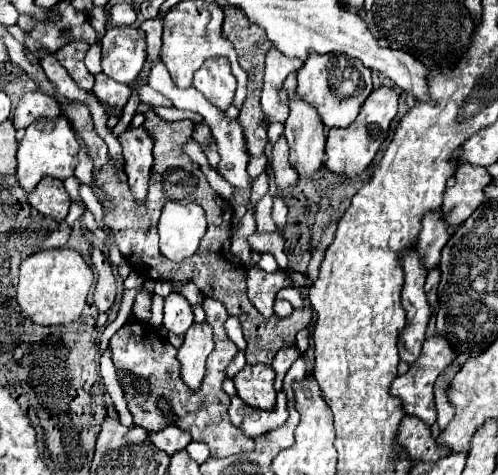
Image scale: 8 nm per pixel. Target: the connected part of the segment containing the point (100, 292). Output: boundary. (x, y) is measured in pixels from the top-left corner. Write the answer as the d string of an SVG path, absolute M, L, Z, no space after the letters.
M94 248L92 252L92 264L96 272L96 290L94 290L94 304L100 312L106 312L114 304L116 296L116 276L114 266L106 258L106 254L100 248Z

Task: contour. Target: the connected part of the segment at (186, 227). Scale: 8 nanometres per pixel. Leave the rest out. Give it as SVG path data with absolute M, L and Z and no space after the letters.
M168 202L160 216L160 252L172 260L182 262L192 256L206 234L204 210L196 204Z

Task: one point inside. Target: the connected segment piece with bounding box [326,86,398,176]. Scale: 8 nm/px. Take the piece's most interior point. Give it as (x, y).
(349, 150)

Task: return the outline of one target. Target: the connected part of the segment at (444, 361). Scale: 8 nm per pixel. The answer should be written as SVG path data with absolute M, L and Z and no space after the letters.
M444 336L426 338L426 342L422 346L420 358L410 366L410 370L406 374L398 376L392 382L392 390L390 392L402 400L406 414L416 416L416 418L422 418L424 422L428 422L428 426L432 426L436 422L436 404L434 404L432 386L434 386L436 378L444 372L444 368L450 366L454 360L456 360L456 350L454 350L454 346Z

